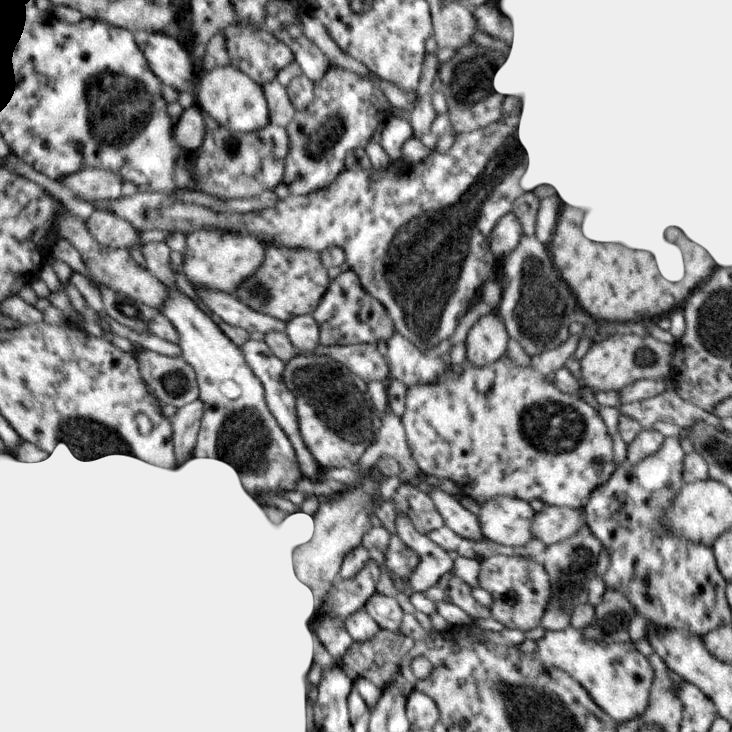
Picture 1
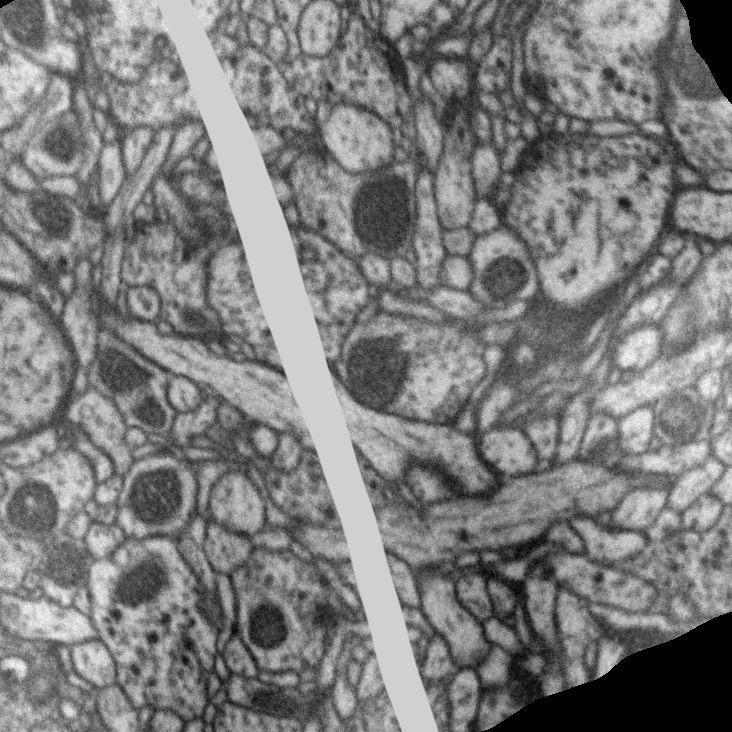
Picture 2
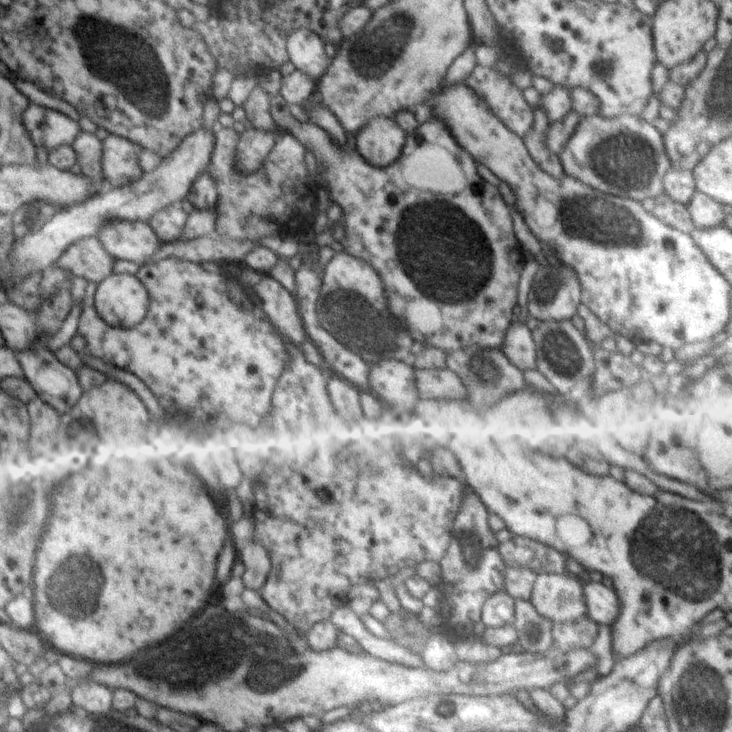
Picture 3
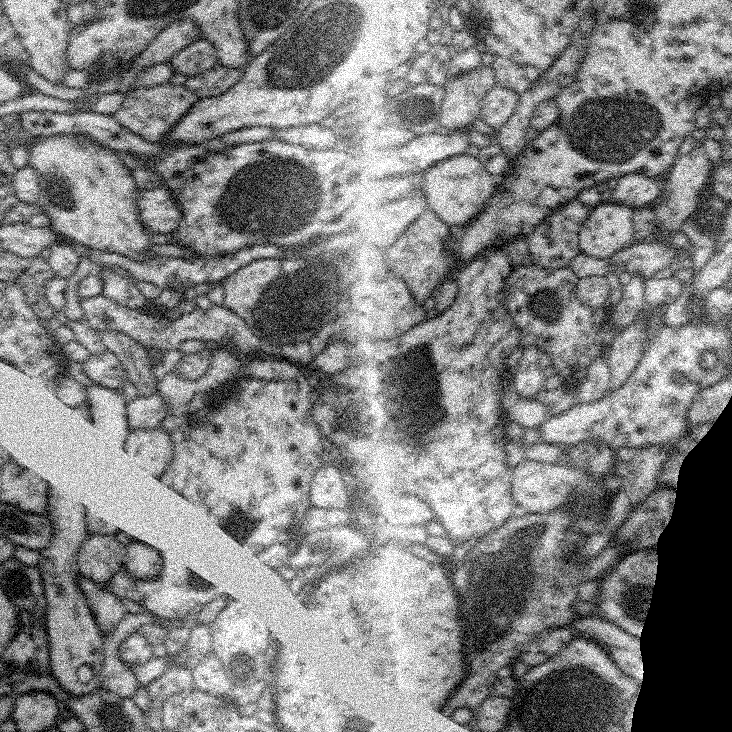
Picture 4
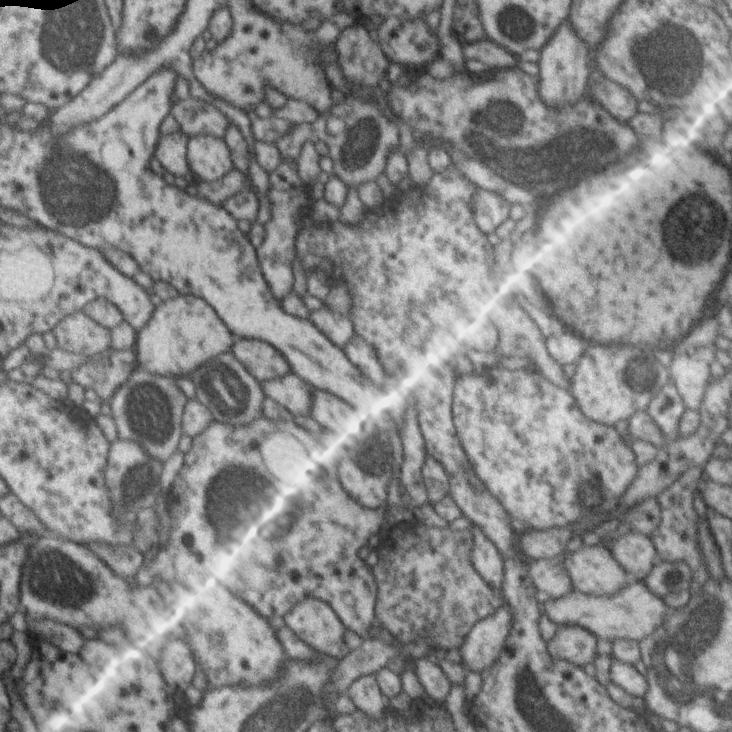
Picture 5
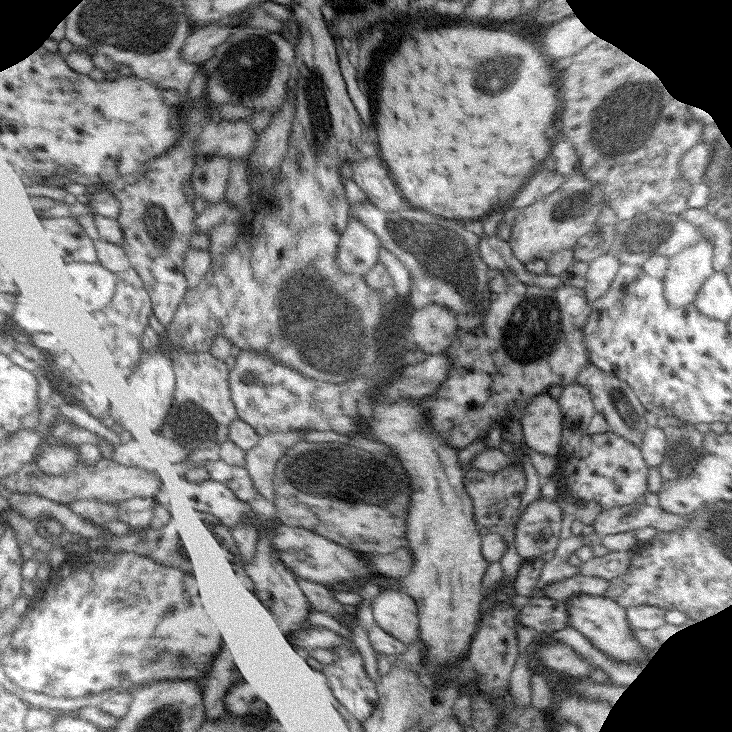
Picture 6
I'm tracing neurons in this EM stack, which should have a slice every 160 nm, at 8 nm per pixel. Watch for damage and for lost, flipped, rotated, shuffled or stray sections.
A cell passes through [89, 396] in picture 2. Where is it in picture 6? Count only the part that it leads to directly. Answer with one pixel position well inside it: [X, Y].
[495, 253]

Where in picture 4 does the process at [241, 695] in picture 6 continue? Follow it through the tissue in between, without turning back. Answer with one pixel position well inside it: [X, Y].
[195, 60]

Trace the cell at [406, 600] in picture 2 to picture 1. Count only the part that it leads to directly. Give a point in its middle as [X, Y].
[437, 562]

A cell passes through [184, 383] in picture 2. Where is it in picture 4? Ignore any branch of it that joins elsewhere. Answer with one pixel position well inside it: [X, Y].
[326, 487]

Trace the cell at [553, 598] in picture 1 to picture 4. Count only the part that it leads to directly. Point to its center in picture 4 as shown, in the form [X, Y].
[34, 530]

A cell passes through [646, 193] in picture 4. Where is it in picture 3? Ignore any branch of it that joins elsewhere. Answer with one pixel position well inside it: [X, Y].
[601, 605]

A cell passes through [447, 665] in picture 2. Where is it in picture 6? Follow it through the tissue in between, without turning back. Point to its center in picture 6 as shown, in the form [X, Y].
[566, 588]

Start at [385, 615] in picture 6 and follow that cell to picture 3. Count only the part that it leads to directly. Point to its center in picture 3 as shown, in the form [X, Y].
[377, 142]

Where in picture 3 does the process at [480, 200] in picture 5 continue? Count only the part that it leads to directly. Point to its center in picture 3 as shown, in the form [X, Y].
[257, 567]

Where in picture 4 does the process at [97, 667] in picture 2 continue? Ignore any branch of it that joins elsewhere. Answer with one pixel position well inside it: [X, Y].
[32, 712]

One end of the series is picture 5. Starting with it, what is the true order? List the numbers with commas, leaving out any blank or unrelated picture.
5, 3, 4, 1, 6, 2

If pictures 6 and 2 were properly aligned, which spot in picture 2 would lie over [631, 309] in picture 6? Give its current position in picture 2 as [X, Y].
[121, 597]

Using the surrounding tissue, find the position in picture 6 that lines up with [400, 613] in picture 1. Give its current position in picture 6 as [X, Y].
[562, 574]

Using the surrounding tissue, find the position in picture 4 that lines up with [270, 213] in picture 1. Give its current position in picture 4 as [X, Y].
[508, 244]

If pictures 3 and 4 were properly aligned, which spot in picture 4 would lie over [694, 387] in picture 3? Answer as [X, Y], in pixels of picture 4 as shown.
[472, 15]

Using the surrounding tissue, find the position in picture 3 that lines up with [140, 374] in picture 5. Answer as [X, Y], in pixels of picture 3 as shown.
[562, 374]

